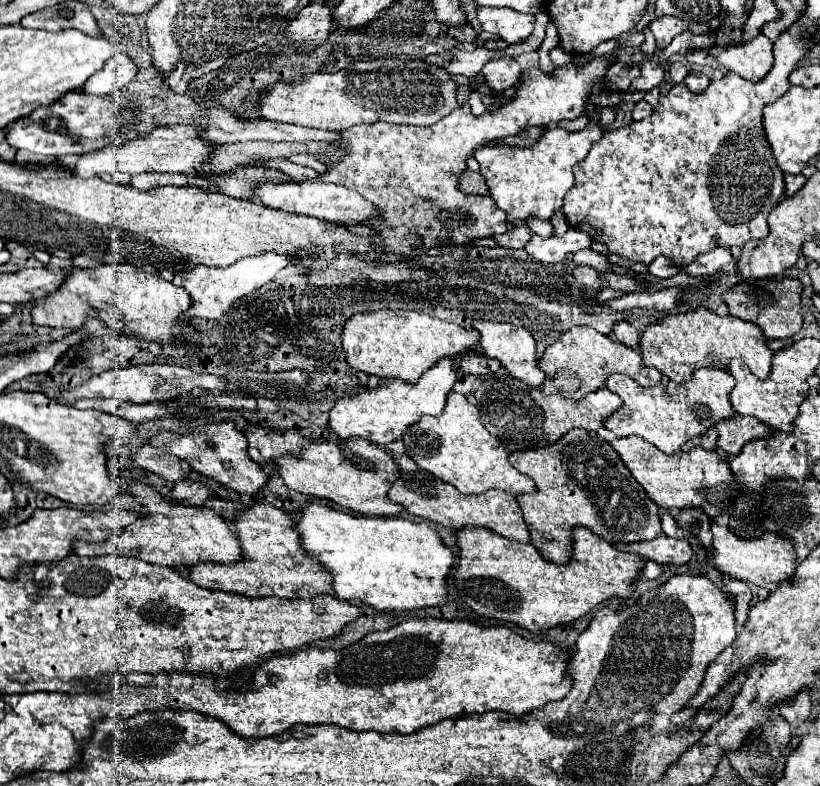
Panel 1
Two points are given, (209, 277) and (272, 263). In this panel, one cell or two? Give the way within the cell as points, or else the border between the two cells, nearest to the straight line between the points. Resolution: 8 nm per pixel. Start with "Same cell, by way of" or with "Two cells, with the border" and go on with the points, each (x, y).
Same cell, by way of (241, 273)

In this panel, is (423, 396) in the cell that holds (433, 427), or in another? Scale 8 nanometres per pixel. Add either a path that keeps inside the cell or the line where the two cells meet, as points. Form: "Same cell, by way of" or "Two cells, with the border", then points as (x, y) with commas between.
Two cells, with the border (407, 434), (414, 425), (417, 425), (417, 422), (421, 421), (422, 417), (426, 415), (430, 417), (440, 416), (445, 409), (447, 396), (450, 392)

